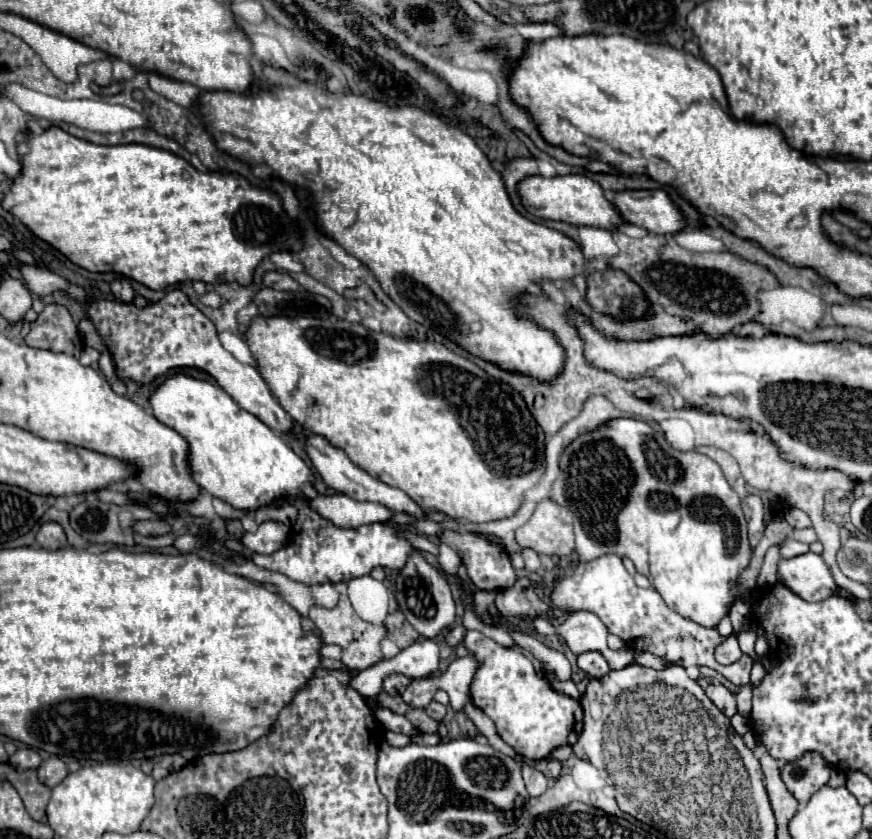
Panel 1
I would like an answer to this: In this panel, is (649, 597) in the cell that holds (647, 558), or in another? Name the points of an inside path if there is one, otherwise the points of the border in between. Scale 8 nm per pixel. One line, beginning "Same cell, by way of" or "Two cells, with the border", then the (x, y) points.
Two cells, with the border (651, 587), (656, 587), (656, 590), (662, 595), (664, 602), (672, 610), (678, 612), (680, 616), (694, 620), (694, 622), (708, 628), (717, 627)

